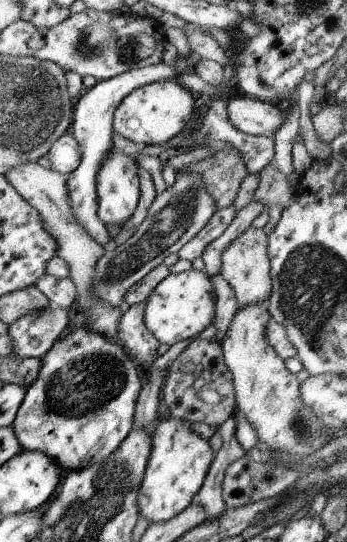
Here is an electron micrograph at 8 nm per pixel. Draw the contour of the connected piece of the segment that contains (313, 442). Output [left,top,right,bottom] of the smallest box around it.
[219,302,331,457]

